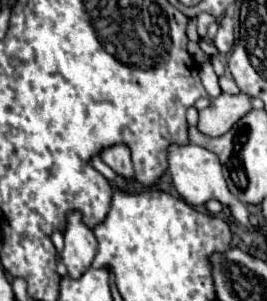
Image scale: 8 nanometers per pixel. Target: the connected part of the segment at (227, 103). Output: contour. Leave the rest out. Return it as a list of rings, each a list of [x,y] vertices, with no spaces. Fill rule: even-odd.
[[[221,93],[217,99],[211,101],[207,109],[199,111],[197,129],[207,137],[221,137],[249,111],[251,111],[251,101],[245,93],[239,95]]]

